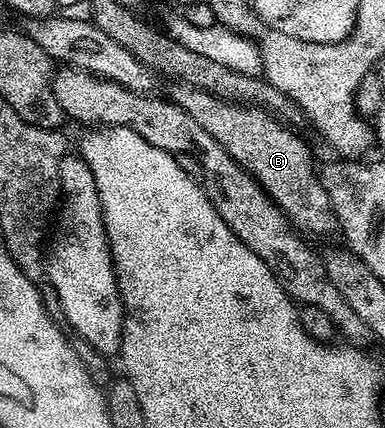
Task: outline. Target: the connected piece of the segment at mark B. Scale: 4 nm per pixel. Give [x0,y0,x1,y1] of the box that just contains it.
[170,83,337,237]

